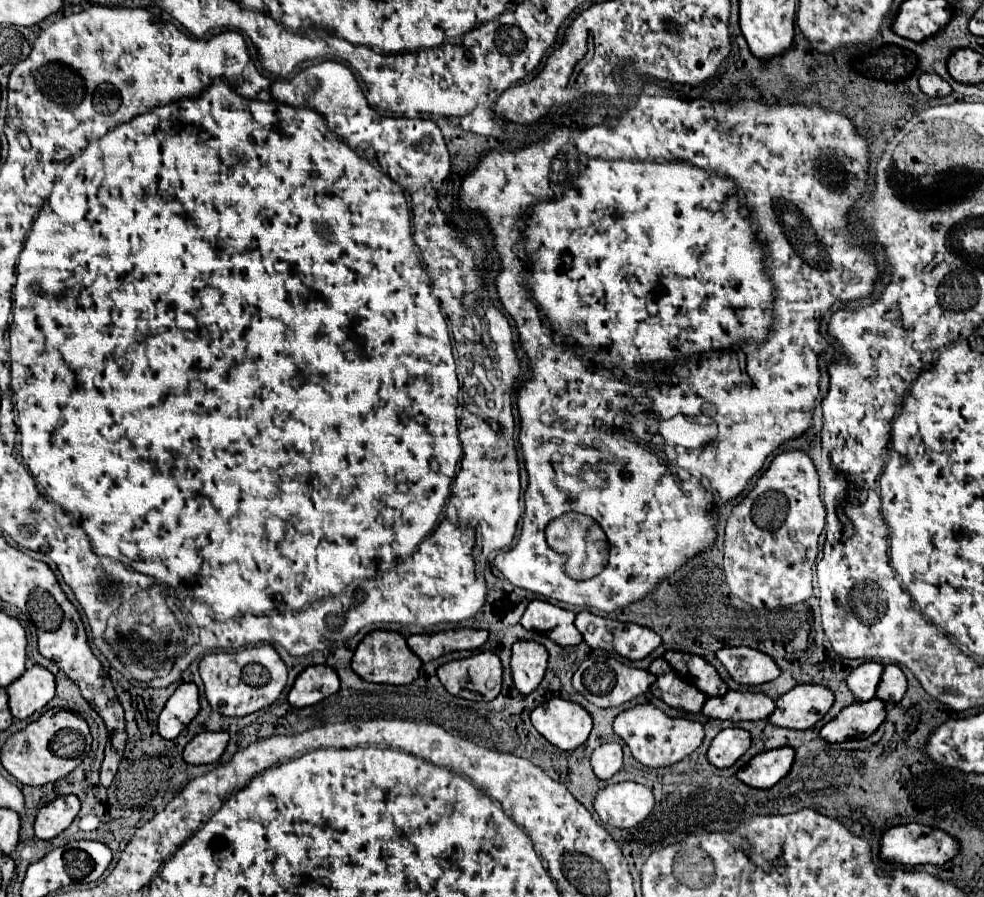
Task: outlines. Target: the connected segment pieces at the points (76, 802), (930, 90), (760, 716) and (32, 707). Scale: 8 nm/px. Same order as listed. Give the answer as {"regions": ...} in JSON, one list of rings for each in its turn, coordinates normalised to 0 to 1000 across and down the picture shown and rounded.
{"regions":[[[[74,885],[60,887],[56,894],[50,894],[38,905],[36,930],[42,936],[52,936],[72,921],[76,910],[82,903],[82,892]]],[[[938,82],[934,96],[936,96],[936,100],[938,100],[942,107],[946,107],[946,109],[950,109],[950,107],[956,107],[956,109],[958,109],[958,107],[964,107],[964,105],[968,103],[966,96],[964,96],[960,89],[952,87],[952,82]]],[[[739,771],[737,776],[729,778],[718,778],[714,785],[714,796],[718,800],[731,800],[731,803],[743,803],[743,805],[753,805],[753,803],[777,803],[786,796],[788,783],[769,771]]],[[[42,742],[29,745],[17,760],[7,765],[9,792],[15,800],[29,800],[46,789],[56,776],[56,756]]]]}

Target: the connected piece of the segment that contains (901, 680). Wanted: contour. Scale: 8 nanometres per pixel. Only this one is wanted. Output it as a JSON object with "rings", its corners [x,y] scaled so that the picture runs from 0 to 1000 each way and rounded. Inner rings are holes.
{"rings":[[[908,740],[899,742],[895,760],[891,765],[891,778],[899,785],[899,792],[905,792],[920,776],[920,769],[922,769],[922,758],[916,745]]]}

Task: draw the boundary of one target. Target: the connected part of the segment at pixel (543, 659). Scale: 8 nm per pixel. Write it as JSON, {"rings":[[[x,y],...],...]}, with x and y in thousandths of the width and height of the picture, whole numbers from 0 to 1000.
{"rings":[[[525,716],[519,729],[521,763],[527,774],[540,774],[552,758],[556,745],[556,725],[546,716]]]}

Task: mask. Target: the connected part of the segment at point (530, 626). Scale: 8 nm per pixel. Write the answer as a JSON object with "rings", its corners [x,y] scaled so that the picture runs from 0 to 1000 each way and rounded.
{"rings":[[[542,669],[529,689],[529,698],[534,702],[552,705],[558,713],[562,713],[568,720],[586,720],[590,718],[592,709],[584,700],[582,691],[582,682],[552,669]]]}

